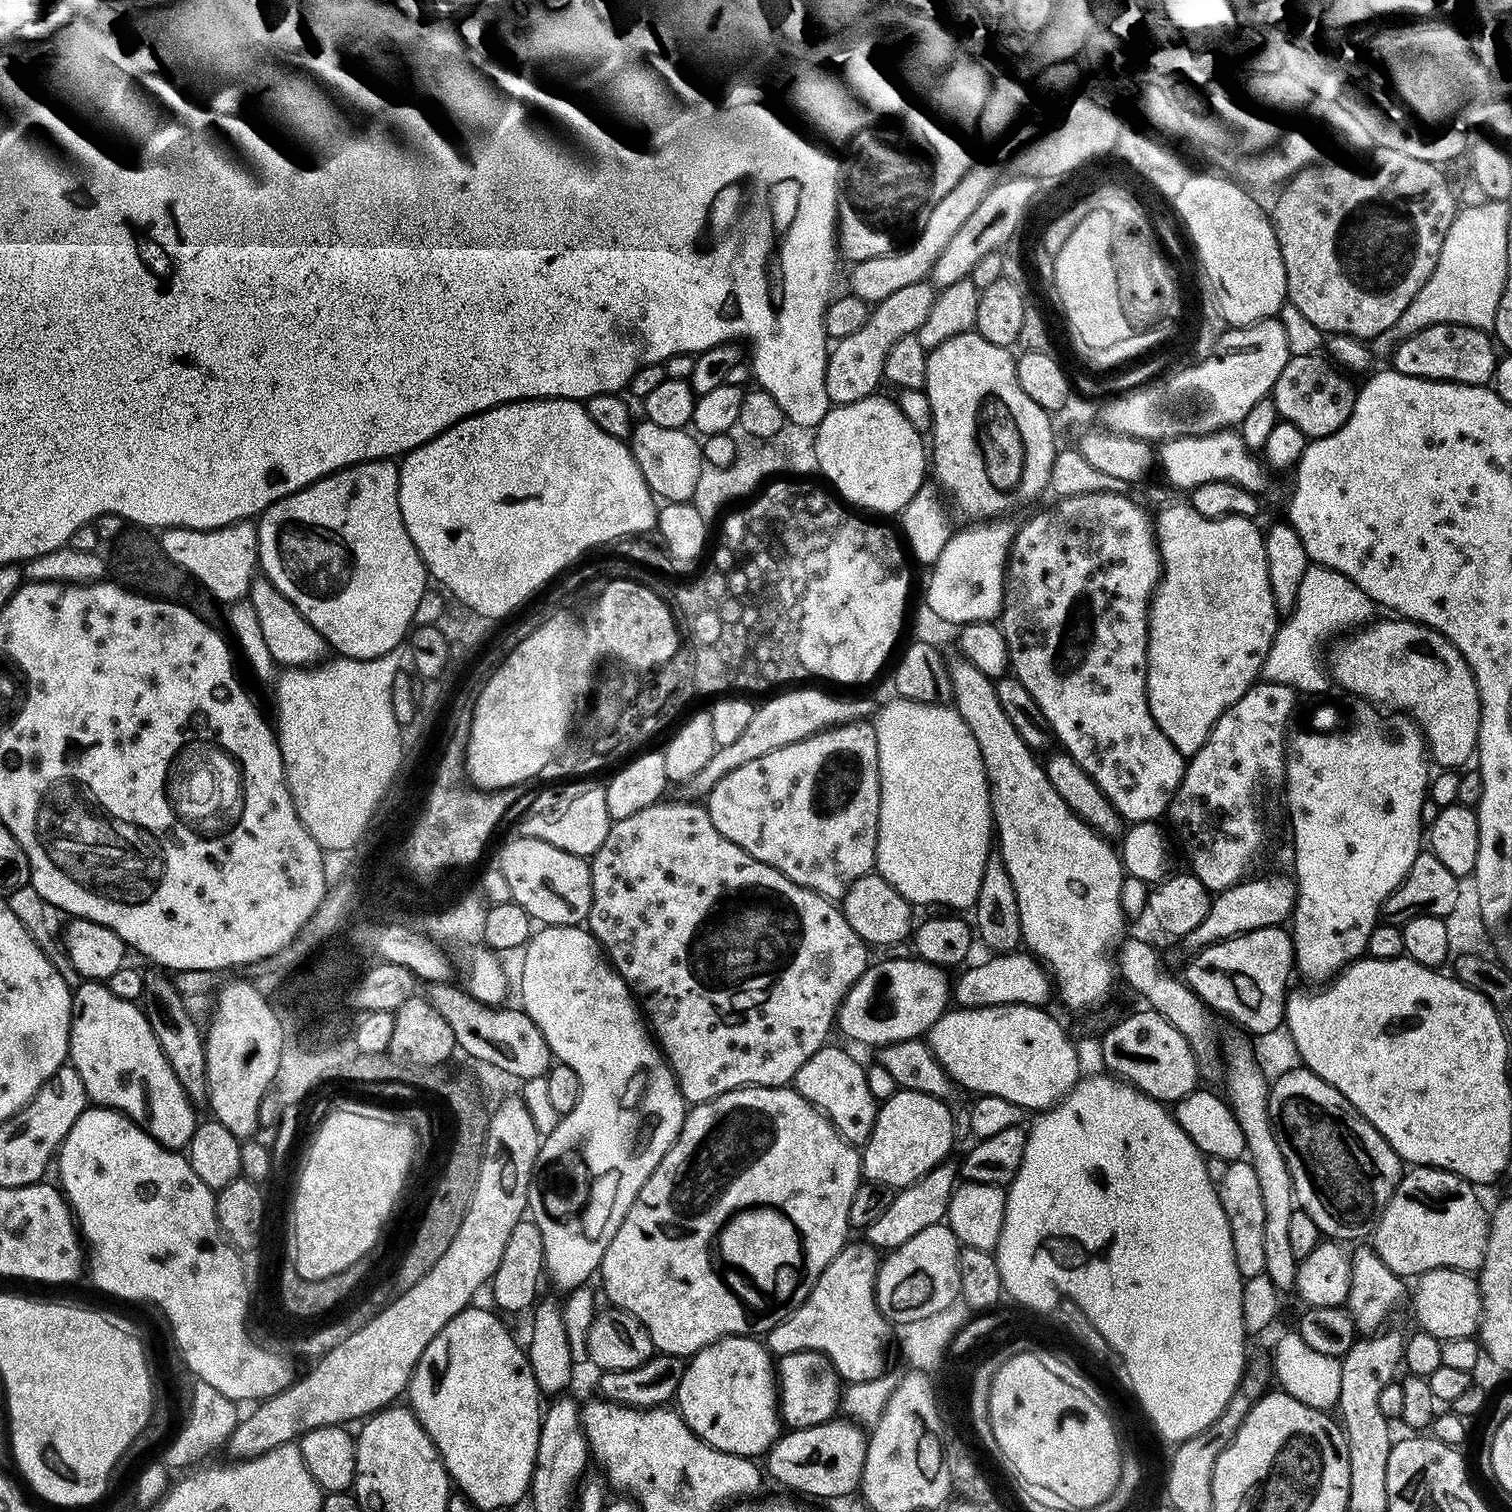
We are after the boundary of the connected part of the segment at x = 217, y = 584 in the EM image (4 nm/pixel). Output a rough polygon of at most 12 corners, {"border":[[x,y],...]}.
{"border":[[256,520],[164,526],[170,562],[217,598],[239,597]]}

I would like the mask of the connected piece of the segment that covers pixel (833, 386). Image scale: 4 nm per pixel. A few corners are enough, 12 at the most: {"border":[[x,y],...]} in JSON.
{"border":[[921,282],[873,303],[820,361],[825,405],[885,379],[890,354],[926,318]]}

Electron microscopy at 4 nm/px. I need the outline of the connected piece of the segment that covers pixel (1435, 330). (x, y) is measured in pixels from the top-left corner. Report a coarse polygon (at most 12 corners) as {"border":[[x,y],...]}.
{"border":[[1432,324],[1395,348],[1407,376],[1487,385],[1498,359],[1483,329]]}

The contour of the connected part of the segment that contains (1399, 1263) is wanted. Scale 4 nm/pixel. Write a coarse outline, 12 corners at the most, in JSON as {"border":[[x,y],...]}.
{"border":[[1409,1167],[1375,1221],[1401,1278],[1475,1273],[1490,1223],[1473,1185]]}

